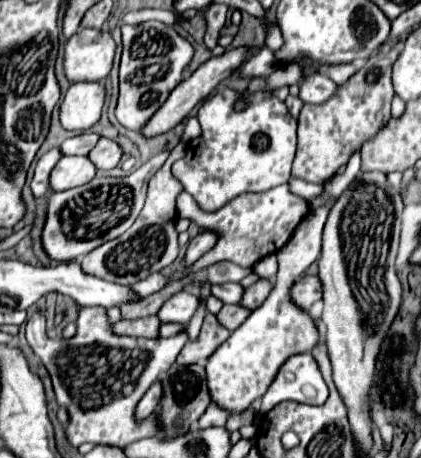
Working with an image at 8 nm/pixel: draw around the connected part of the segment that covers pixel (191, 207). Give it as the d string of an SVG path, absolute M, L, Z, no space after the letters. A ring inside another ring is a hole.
M282 184L282 186L276 186L276 188L270 188L268 192L262 192L262 194L248 194L248 196L238 196L236 200L228 202L224 208L220 208L218 212L204 212L198 202L186 192L182 190L178 194L178 200L176 200L176 212L180 218L190 218L192 222L196 222L200 228L206 228L206 230L214 230L220 234L220 240L218 244L206 252L202 258L198 258L190 268L186 268L184 272L176 272L172 276L162 276L160 272L158 274L152 274L148 278L144 278L142 282L130 286L140 298L146 298L158 290L162 290L168 282L172 280L182 280L186 278L188 274L194 274L198 270L204 270L208 268L210 264L216 264L216 262L234 262L238 266L254 266L260 258L268 256L268 254L274 254L278 252L286 240L290 240L292 232L296 230L296 226L306 218L308 214L308 204L306 200L300 200L298 196L292 196L288 192L288 184Z

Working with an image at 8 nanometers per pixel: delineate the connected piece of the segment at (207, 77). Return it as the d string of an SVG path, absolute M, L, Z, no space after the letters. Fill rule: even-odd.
M236 48L236 50L224 52L222 56L214 56L214 58L210 58L208 62L204 62L188 80L182 80L182 82L176 86L176 90L168 96L166 104L162 104L162 106L158 108L158 112L148 120L148 124L144 124L144 128L140 130L140 134L146 136L146 138L154 138L154 136L160 136L160 134L170 132L174 126L178 126L178 124L192 112L192 108L194 108L196 104L200 104L202 100L206 100L206 98L218 88L218 84L220 84L222 80L226 80L248 56L250 56L250 52L248 52L246 48Z

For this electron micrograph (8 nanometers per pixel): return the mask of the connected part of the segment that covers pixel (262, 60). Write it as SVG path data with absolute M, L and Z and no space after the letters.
M264 46L262 50L258 50L250 60L246 60L246 64L244 64L244 68L242 68L242 74L244 76L258 76L258 74L262 74L262 76L270 76L274 70L278 68L278 60L276 60L276 56L274 56L274 52L268 48L268 46Z

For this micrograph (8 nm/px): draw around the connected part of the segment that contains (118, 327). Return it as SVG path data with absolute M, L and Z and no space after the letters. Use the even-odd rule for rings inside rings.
M146 316L138 320L120 320L112 324L112 332L116 336L142 336L142 338L158 338L160 320L156 316Z

